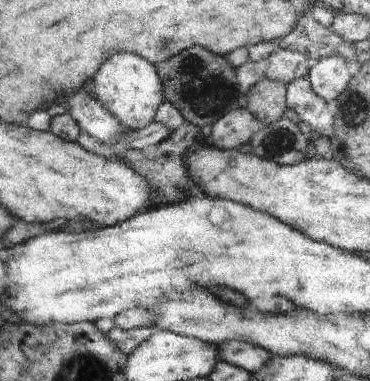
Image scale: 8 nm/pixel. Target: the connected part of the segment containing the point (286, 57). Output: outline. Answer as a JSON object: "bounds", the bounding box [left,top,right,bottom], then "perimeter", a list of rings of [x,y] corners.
{"bounds":[266,49,310,84],"perimeter":[[[276,49],[268,59],[266,76],[269,79],[288,84],[297,78],[308,76],[310,62],[301,52],[290,49]]]}

